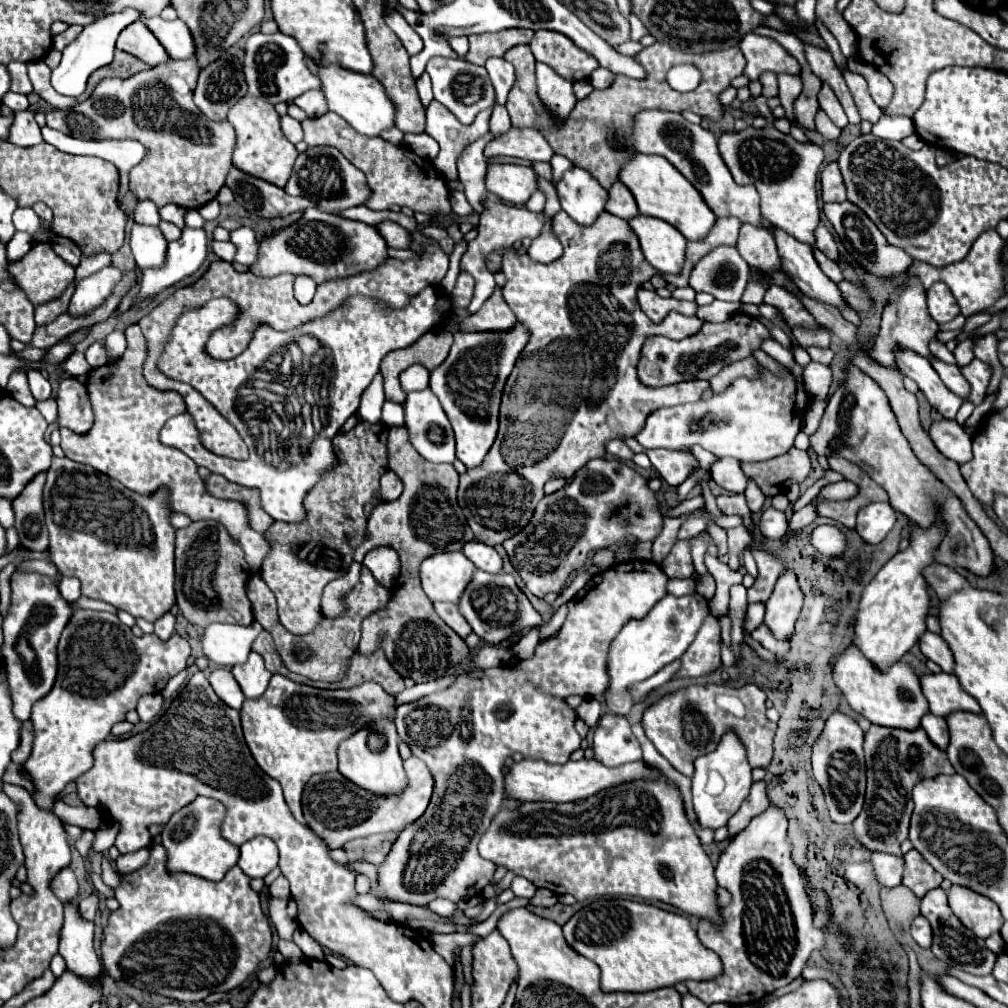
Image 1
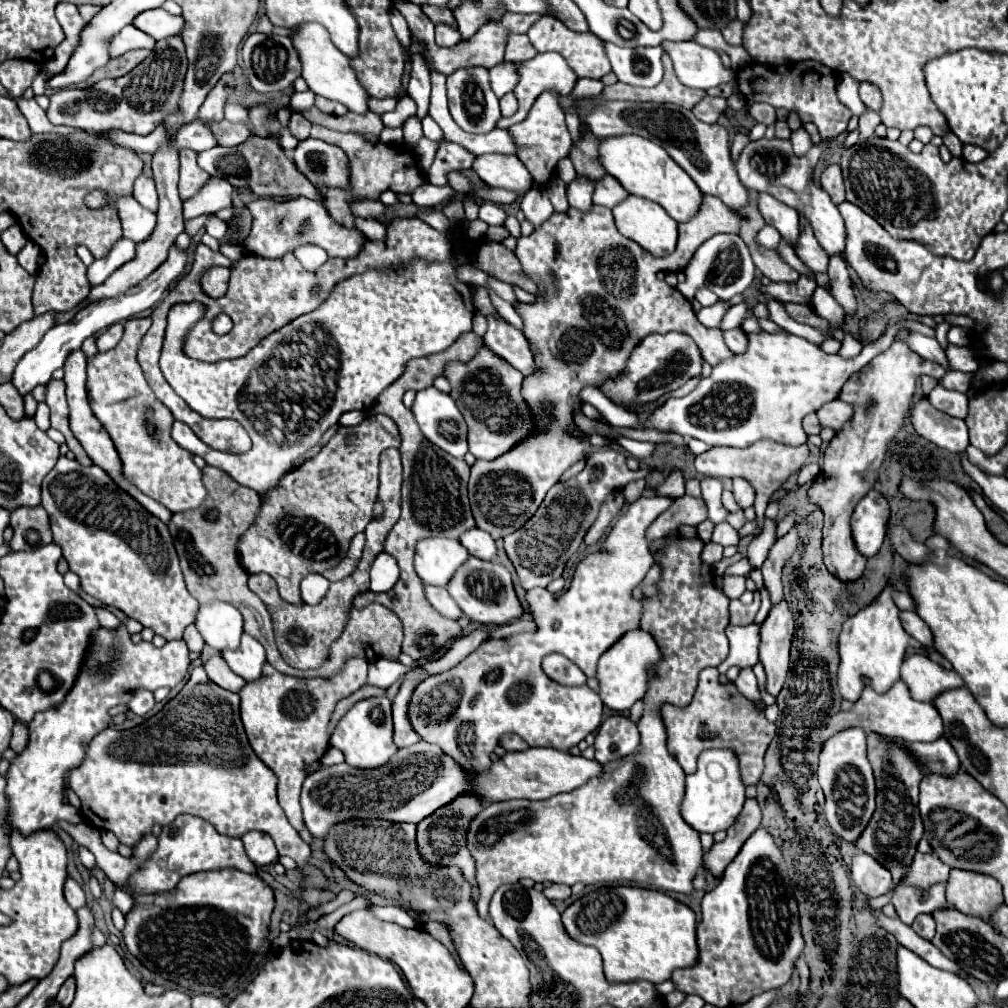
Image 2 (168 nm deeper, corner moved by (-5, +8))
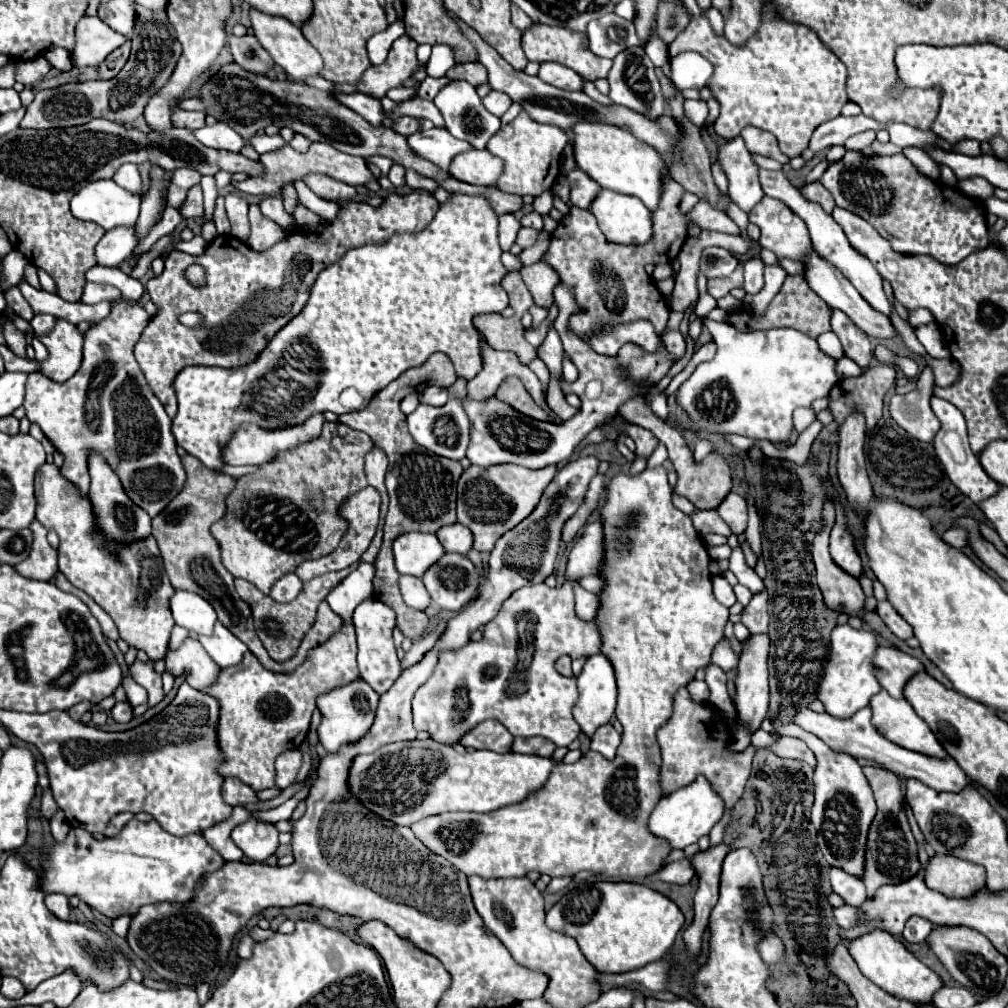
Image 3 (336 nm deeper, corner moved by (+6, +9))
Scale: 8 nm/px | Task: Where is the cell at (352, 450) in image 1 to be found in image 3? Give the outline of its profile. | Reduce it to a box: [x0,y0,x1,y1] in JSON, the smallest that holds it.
[211,421,373,595]

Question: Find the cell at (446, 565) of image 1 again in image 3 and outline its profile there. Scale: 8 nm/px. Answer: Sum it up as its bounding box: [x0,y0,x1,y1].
[393,531,445,577]

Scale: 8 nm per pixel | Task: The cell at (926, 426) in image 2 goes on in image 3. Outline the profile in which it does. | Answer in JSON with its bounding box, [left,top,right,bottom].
[889,367,939,441]

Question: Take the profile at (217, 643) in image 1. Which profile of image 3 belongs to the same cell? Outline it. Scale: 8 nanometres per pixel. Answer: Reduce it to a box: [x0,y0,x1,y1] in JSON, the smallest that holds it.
[169,589,217,635]

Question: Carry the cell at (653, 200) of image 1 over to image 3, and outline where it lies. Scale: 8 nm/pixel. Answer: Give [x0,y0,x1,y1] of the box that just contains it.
[571,123,669,209]

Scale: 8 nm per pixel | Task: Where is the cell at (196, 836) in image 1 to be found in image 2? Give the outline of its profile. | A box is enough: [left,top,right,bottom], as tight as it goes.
[130,814,258,894]

